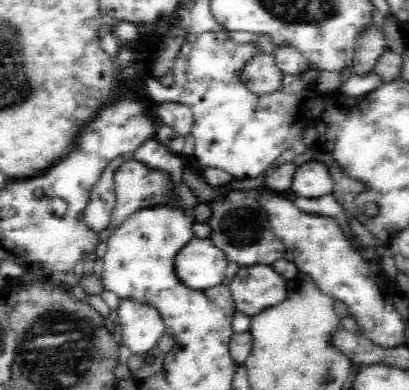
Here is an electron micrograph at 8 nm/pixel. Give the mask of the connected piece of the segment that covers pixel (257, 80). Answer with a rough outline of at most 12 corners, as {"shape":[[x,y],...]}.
{"shape":[[261,48],[238,77],[257,96],[283,88],[283,72]]}

